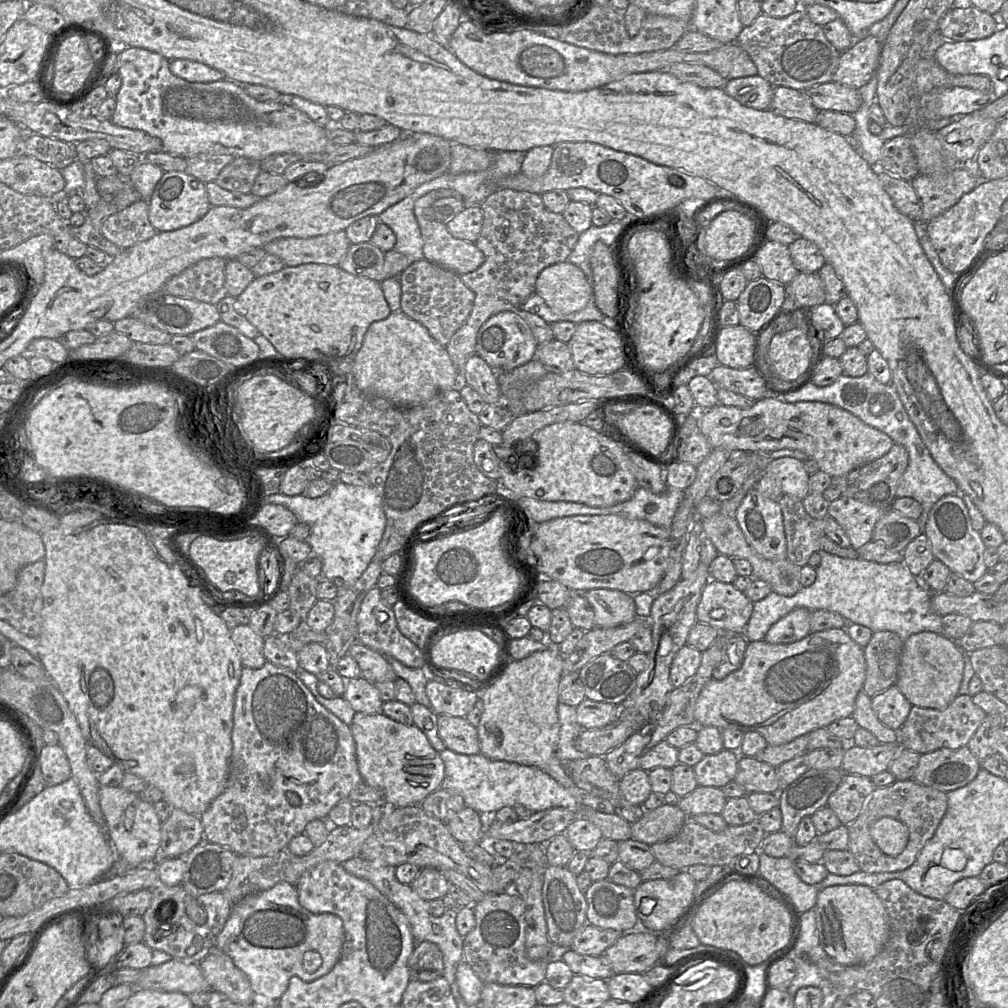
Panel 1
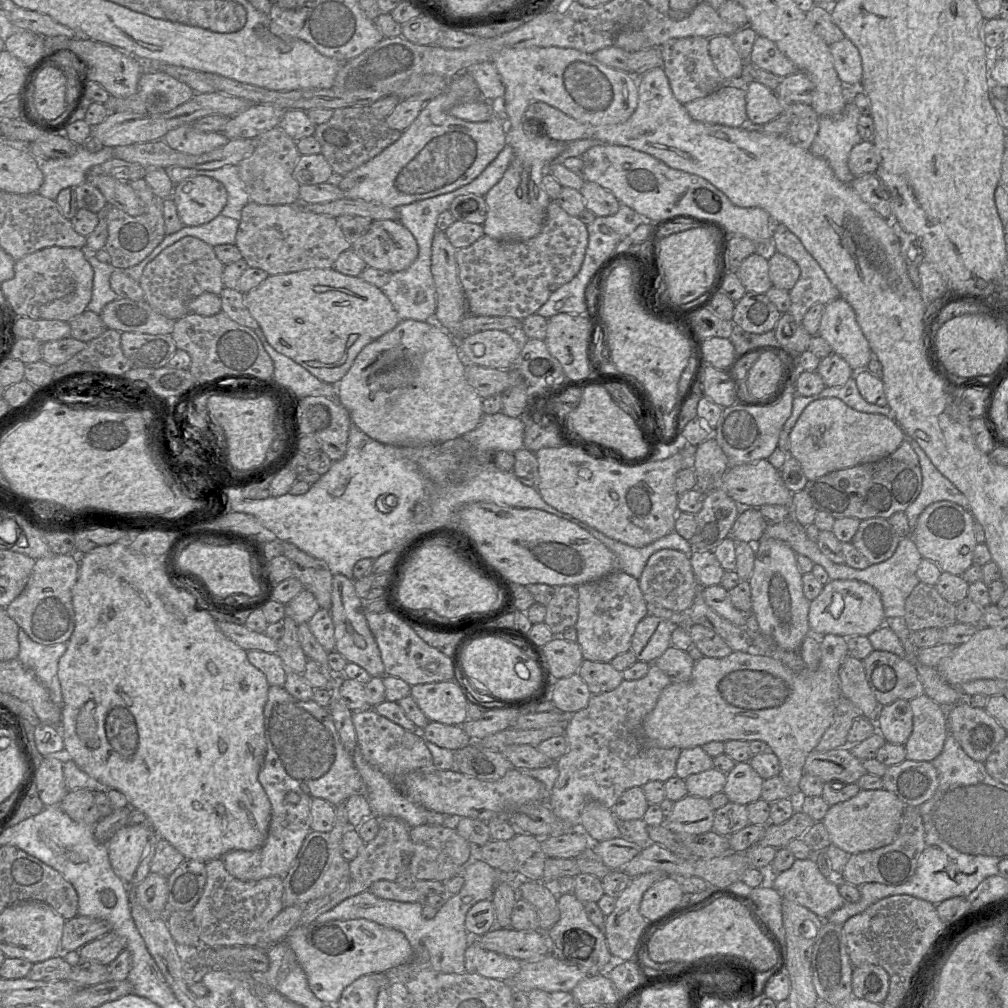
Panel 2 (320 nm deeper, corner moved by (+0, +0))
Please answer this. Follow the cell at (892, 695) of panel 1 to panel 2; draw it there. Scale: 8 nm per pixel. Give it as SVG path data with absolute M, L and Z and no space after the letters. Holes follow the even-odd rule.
M899 699L880 707L875 724L886 742L904 745L912 732L913 725L913 713L909 701Z

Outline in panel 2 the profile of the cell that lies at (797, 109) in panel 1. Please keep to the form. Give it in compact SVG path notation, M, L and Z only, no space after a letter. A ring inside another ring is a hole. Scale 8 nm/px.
M756 81L743 87L746 89L748 126L760 127L783 112L784 103L768 87Z

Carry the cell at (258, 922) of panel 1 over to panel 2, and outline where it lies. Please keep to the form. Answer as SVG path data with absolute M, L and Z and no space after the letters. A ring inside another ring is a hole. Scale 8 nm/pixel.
M366 919L298 924L283 941L293 950L311 991L325 1005L335 1005L343 990L360 977L387 973L414 959L414 951L402 932Z

